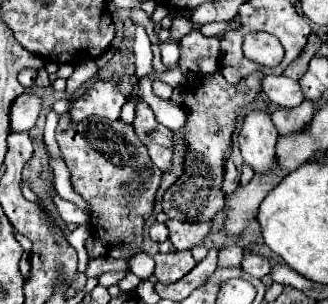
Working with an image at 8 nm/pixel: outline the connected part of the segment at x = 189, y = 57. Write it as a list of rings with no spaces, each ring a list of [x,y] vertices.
[[[192,30],[190,36],[180,40],[180,70],[184,74],[198,74],[196,60],[200,56],[218,58],[220,40],[220,36],[202,36],[198,30]]]

